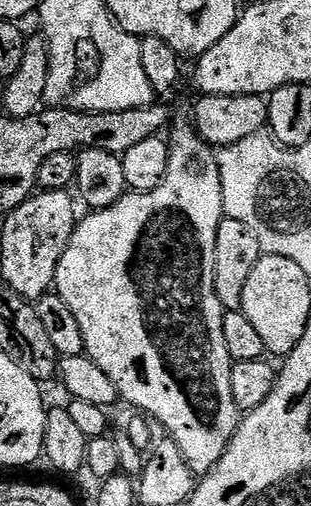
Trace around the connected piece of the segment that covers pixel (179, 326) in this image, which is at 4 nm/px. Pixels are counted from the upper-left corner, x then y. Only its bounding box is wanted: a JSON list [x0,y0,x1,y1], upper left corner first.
[54,118,240,476]

